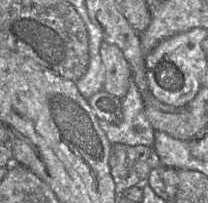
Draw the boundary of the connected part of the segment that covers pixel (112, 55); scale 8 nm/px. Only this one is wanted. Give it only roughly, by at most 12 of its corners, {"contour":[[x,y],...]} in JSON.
{"contour":[[102,41],[103,90],[117,98],[128,91],[131,69],[122,50]]}

